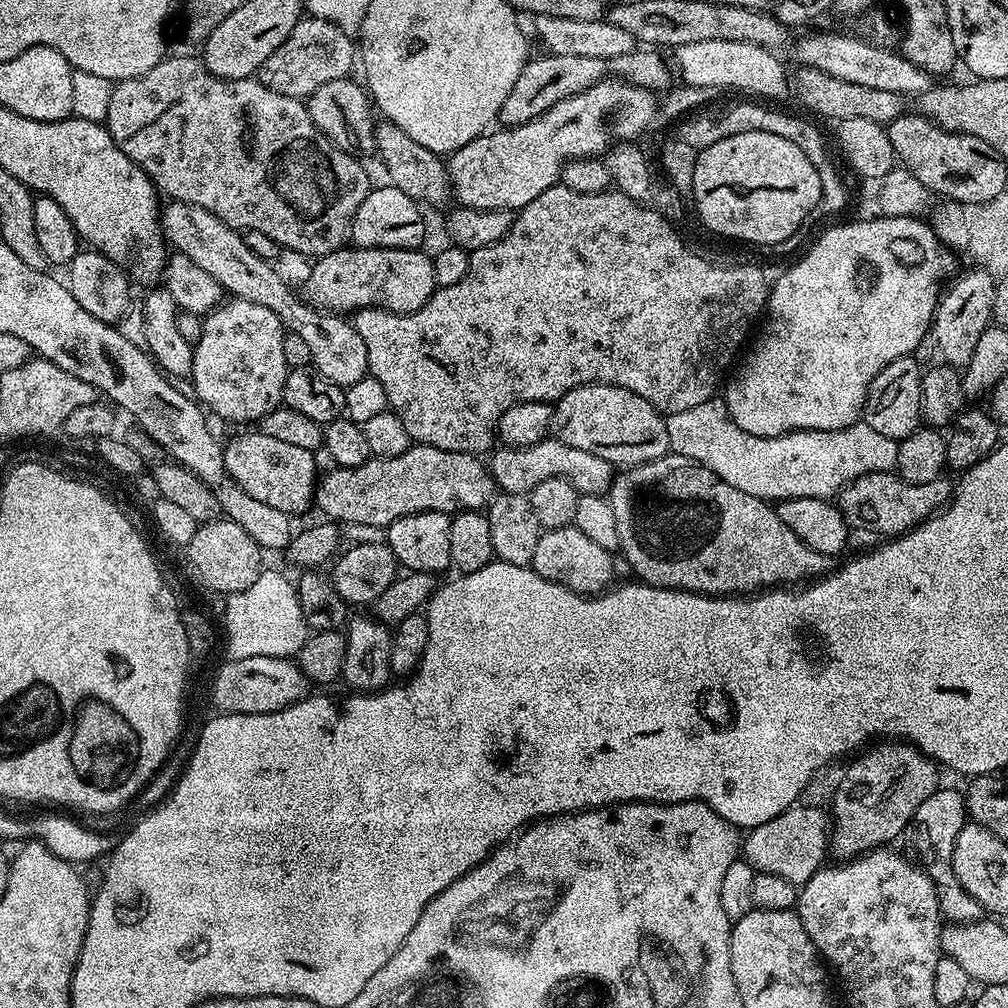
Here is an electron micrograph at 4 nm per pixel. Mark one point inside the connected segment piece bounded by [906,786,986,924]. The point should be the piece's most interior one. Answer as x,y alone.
934,829

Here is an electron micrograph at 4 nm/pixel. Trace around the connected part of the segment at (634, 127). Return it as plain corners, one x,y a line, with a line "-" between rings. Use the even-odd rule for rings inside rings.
600,80
590,90
550,106
550,110
530,122
501,127
501,132
489,131
451,153
448,175
452,182
452,196
460,199
459,203
466,208
525,208
534,202
534,198
538,198
538,194
542,194
542,190
553,188
558,183
560,172
568,161
600,158
617,142
635,141
636,135
646,131
657,116
658,96
655,91
631,84
629,80

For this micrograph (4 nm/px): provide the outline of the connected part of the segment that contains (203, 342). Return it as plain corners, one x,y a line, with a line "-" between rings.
228,298
203,317
201,324
204,325
200,328
200,337
195,337
192,350
190,383
196,387
195,399
213,417
233,420
236,424
244,424
247,420
259,422
266,413
281,407
284,383
290,369
282,355
282,338
286,329
278,314
274,314
274,310
266,310
266,306
258,306
258,302

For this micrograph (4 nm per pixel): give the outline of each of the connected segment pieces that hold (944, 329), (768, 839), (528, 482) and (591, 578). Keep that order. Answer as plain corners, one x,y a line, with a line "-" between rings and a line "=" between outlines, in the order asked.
977,266
970,268
969,272
962,273
960,277
957,275
951,281
952,289
949,292
947,289
941,295
930,329
931,339
936,339
936,348
940,351
939,359
957,370
964,369
970,362
974,349
978,347
978,338
982,338
982,334
994,320
992,311
997,281
984,268
=
803,804
787,808
782,814
778,814
778,818
770,818
770,822
762,822
762,826
751,829
743,837
742,856
751,868
755,868
757,872
776,874
792,884
802,886
822,867
825,863
824,855
827,857
830,852
830,816
825,809
823,812
820,808
811,808
810,805
=
559,438
539,440
521,448
498,448
487,457
486,463
500,492
513,492
519,496
530,494
534,486
538,486
538,482
546,482
546,478
555,476
566,478
575,486
577,492
585,496
604,494
612,487
614,465
609,460
598,458
598,454
589,454
587,450
578,450
=
569,526
566,528
549,528
541,531
538,538
538,546
534,550
534,558
530,566
542,578
558,582
578,594
598,596
600,593
606,592
613,587
614,580
612,580
612,575
615,574
616,568
612,565
612,560
614,560
613,553
602,550
602,546
597,546
593,540
586,538
586,534
582,534
582,530
578,530
575,526

